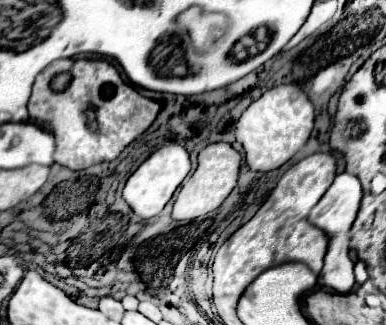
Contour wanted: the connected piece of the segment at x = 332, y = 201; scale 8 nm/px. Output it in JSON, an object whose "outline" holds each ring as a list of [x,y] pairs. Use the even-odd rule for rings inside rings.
{"outline":[[[342,172],[334,178],[332,186],[326,190],[322,200],[310,212],[310,222],[314,226],[318,226],[320,230],[324,230],[326,236],[328,236],[328,250],[326,250],[326,256],[324,256],[322,272],[318,274],[318,284],[330,286],[336,292],[350,292],[356,284],[354,272],[352,272],[354,262],[348,256],[348,252],[350,252],[348,242],[350,242],[350,228],[352,228],[352,224],[356,220],[356,214],[360,210],[360,200],[362,200],[360,180],[352,174],[348,174],[348,172]]]}

